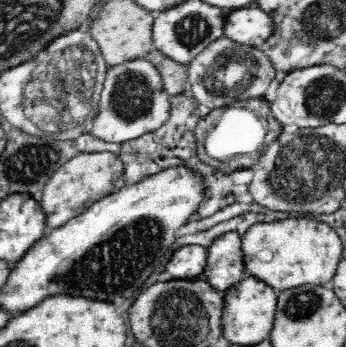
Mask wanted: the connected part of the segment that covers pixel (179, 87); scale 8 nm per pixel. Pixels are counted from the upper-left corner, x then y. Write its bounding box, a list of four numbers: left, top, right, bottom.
[145,48,188,96]

